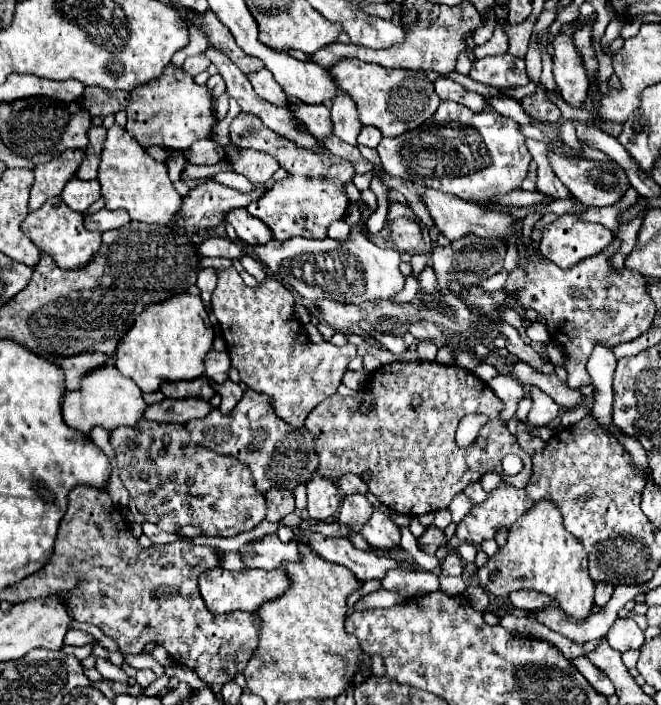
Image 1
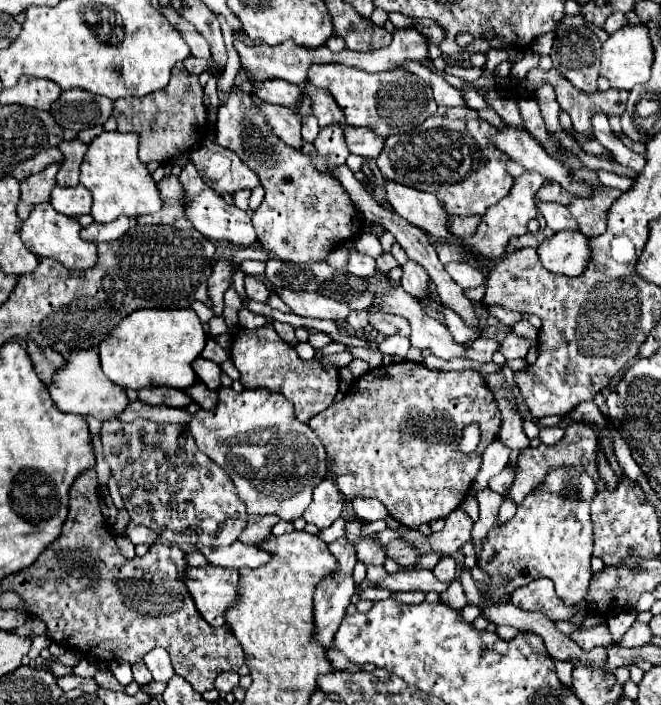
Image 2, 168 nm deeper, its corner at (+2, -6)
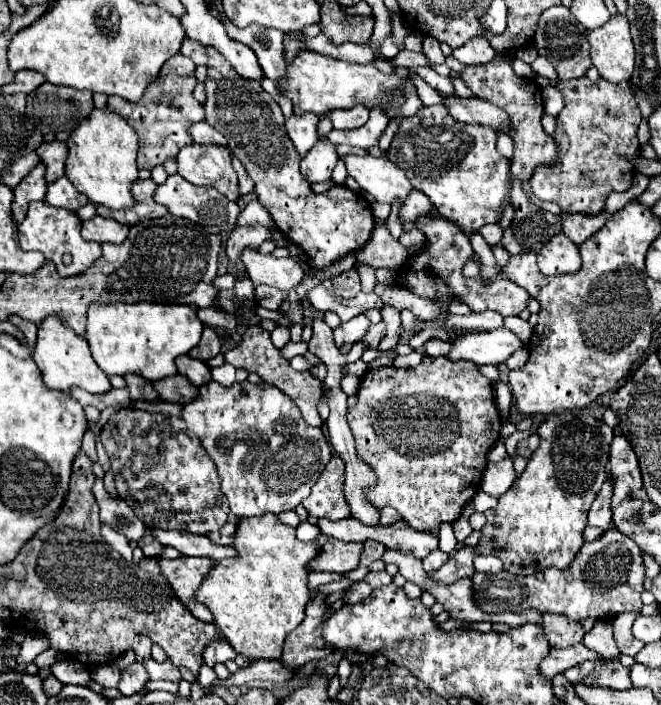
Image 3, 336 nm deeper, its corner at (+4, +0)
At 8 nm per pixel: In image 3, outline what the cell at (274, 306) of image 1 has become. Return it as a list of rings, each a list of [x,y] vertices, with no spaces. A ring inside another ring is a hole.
[[[260,325],[248,327],[246,333],[240,337],[238,347],[234,347],[232,351],[228,351],[224,357],[236,369],[246,369],[246,371],[258,373],[262,381],[266,381],[266,383],[278,387],[280,391],[284,391],[290,399],[294,399],[294,403],[298,405],[298,409],[300,409],[300,413],[302,413],[302,417],[304,417],[304,421],[308,425],[322,427],[324,421],[318,415],[318,403],[322,399],[322,381],[318,377],[314,377],[310,371],[294,371],[290,367],[290,361],[282,357],[282,353],[280,353],[278,347],[274,347],[274,343],[270,339],[270,331],[266,331]]]

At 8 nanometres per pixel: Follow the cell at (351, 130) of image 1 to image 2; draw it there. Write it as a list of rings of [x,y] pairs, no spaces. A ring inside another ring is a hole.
[[[328,125],[328,129],[322,129],[312,145],[316,151],[310,155],[310,161],[320,173],[330,173],[350,155],[344,145],[344,127],[340,125]]]

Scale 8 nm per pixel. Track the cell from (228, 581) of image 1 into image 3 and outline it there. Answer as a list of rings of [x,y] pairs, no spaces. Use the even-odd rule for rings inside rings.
[[[178,557],[174,561],[170,559],[158,559],[158,561],[170,587],[174,589],[178,599],[188,607],[188,611],[196,619],[210,623],[212,621],[210,609],[194,599],[194,591],[202,585],[202,579],[210,575],[216,561],[208,557]]]

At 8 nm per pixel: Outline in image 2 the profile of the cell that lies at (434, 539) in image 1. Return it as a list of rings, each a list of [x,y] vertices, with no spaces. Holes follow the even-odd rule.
[[[400,539],[390,541],[390,543],[386,545],[384,553],[386,553],[386,557],[394,559],[394,561],[396,561],[398,565],[402,565],[402,567],[412,567],[412,565],[416,563],[416,559],[418,559],[416,549],[412,549],[406,541],[400,541]]]

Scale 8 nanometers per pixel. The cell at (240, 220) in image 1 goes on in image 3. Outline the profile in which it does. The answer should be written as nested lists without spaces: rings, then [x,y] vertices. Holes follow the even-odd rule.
[[[174,173],[166,179],[164,185],[158,185],[156,193],[154,193],[154,199],[156,203],[162,203],[168,207],[168,211],[174,215],[174,217],[184,217],[184,219],[190,219],[202,227],[206,227],[206,231],[210,233],[220,233],[220,231],[230,231],[240,215],[240,205],[222,197],[216,189],[206,189],[206,187],[198,187],[198,185],[192,185],[190,181],[186,181],[182,175]]]

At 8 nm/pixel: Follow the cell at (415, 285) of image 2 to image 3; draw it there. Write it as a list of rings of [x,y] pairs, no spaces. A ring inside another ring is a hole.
[[[386,227],[374,229],[372,237],[364,245],[364,249],[358,251],[358,261],[366,261],[372,267],[390,267],[390,269],[400,269],[404,267],[408,255],[406,247],[400,245],[400,241],[392,239]]]

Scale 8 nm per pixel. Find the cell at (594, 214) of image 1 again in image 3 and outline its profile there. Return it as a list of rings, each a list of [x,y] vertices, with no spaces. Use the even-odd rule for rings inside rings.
[[[588,77],[558,81],[556,89],[564,95],[566,107],[558,115],[554,139],[560,147],[558,163],[536,167],[530,187],[542,201],[558,203],[566,213],[598,215],[604,209],[604,199],[610,191],[628,191],[632,187],[634,165],[626,157],[636,155],[640,143],[636,129],[640,111],[632,99],[630,83],[610,83],[600,79],[592,83]]]

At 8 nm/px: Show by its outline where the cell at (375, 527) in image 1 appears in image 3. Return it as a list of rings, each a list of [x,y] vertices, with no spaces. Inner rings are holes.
[[[318,535],[316,539],[322,547],[320,555],[310,563],[312,571],[336,571],[348,573],[360,565],[362,543],[342,543],[338,539],[330,539],[326,535]]]

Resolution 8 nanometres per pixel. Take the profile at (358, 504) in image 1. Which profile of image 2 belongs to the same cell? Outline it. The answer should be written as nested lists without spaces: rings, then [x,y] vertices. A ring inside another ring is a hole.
[[[338,539],[338,541],[330,543],[328,549],[338,561],[338,571],[326,575],[320,581],[320,585],[316,587],[316,591],[314,591],[314,633],[312,633],[312,641],[322,645],[324,649],[332,647],[332,637],[334,637],[340,621],[346,615],[346,607],[350,605],[350,597],[356,591],[354,581],[352,581],[352,569],[356,565],[356,549],[354,549],[354,545],[350,545],[346,539]]]

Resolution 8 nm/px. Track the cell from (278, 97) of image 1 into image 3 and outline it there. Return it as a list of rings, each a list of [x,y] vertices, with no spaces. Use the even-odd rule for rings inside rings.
[[[290,115],[286,119],[286,131],[288,131],[288,137],[292,139],[296,151],[304,157],[306,151],[318,141],[318,135],[316,135],[316,125],[318,125],[320,117],[318,115]]]

